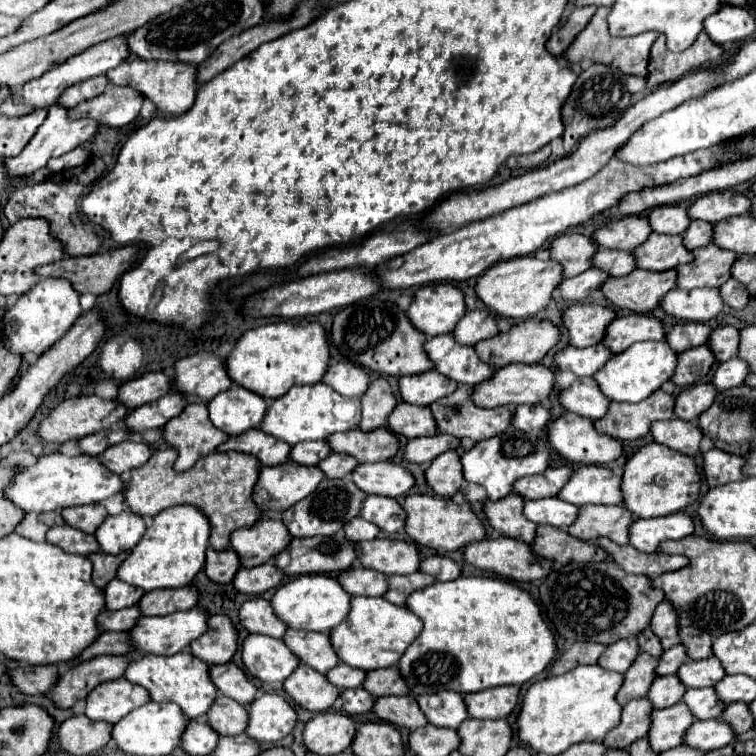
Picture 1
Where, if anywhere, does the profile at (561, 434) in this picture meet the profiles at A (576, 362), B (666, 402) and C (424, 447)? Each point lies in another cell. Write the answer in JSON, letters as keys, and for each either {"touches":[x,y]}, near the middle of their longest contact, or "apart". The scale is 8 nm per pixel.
{"A":"apart","B":{"touches":[597,430]},"C":"apart"}

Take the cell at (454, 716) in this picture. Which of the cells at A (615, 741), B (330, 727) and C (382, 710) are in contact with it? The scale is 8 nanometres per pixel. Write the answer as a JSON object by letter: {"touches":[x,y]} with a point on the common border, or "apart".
{"A":"apart","B":"apart","C":{"touches":[421,710]}}

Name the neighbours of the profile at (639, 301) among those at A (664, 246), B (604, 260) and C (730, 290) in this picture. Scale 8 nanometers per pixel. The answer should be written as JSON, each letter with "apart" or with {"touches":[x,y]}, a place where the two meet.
{"A":{"touches":[655,270]},"B":{"touches":[622,276]},"C":"apart"}

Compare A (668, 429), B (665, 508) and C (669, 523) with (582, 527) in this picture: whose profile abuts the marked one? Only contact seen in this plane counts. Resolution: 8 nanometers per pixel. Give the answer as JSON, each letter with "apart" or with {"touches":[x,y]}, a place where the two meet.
{"A":"apart","B":{"touches":[628,510]},"C":{"touches":[628,531]}}

